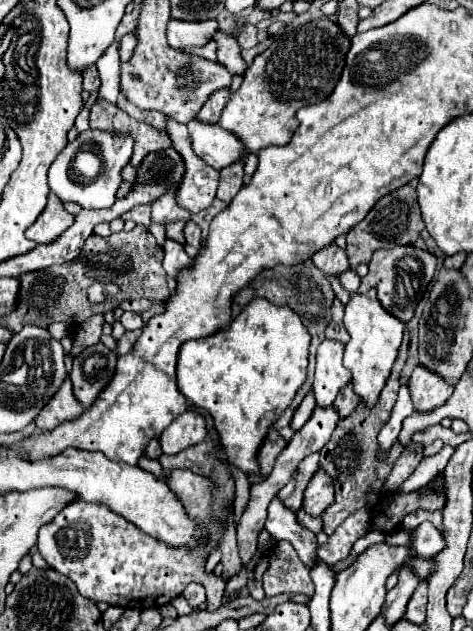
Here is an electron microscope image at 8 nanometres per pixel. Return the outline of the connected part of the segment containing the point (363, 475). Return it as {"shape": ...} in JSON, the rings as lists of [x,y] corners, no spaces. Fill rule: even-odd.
{"shape":[[[405,332],[405,340],[403,340],[403,346],[399,350],[399,360],[395,362],[395,368],[379,396],[379,402],[375,404],[375,408],[363,408],[359,404],[357,412],[351,414],[347,420],[341,420],[331,436],[331,440],[327,442],[327,446],[321,450],[321,462],[319,466],[333,478],[333,488],[335,488],[335,500],[329,508],[325,508],[325,512],[321,514],[321,520],[323,520],[323,532],[327,536],[331,536],[335,532],[335,528],[351,514],[355,512],[355,508],[363,508],[365,502],[363,502],[363,496],[367,490],[375,490],[379,492],[393,468],[393,462],[397,460],[397,456],[401,454],[401,444],[397,444],[391,454],[389,454],[389,460],[387,462],[379,462],[377,460],[377,434],[379,430],[383,428],[383,424],[389,420],[389,414],[391,414],[391,408],[397,400],[397,390],[399,390],[399,370],[405,366],[405,360],[407,360],[407,342],[409,342],[409,332]]]}

